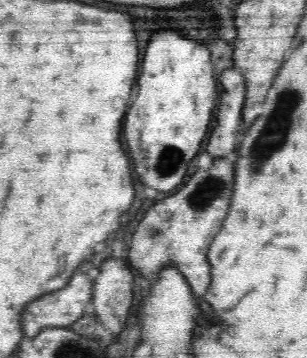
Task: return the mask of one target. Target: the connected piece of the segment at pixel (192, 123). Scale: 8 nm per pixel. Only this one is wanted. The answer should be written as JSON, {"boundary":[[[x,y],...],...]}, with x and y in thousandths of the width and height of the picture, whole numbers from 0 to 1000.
{"boundary":[[[547,84],[502,95],[469,145],[450,274],[410,318],[404,385],[453,500],[515,539],[573,531],[599,508],[612,461],[651,419],[651,391],[678,374],[674,349],[713,282],[713,235],[684,168],[678,123],[547,95]]]}

